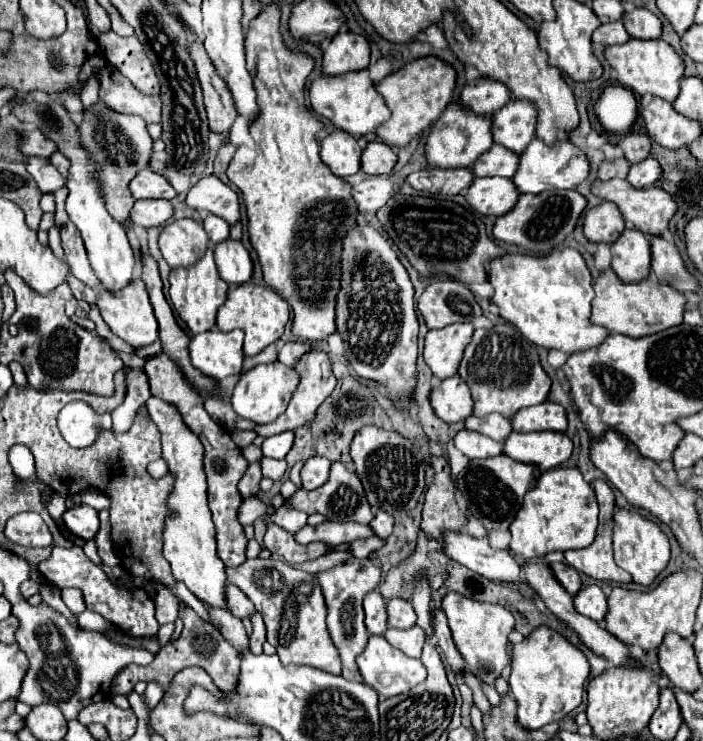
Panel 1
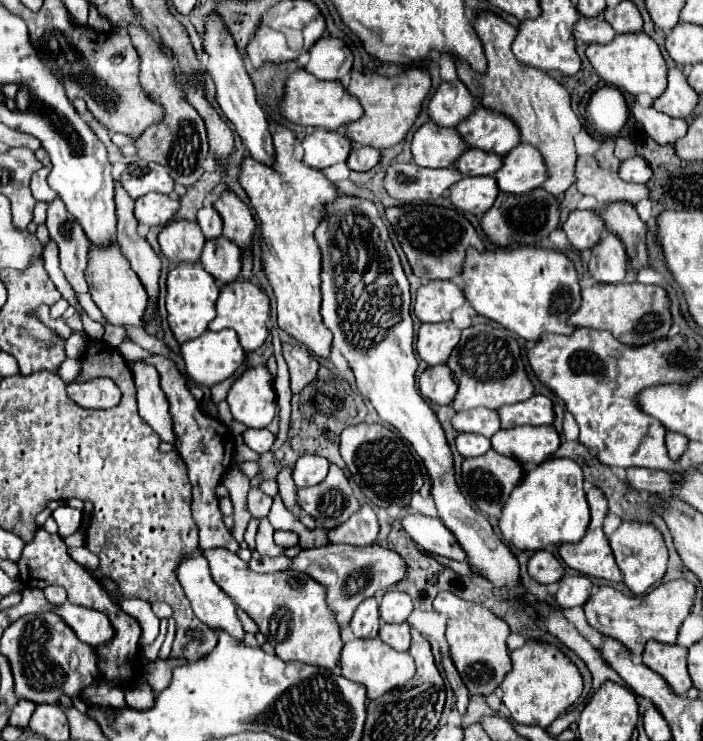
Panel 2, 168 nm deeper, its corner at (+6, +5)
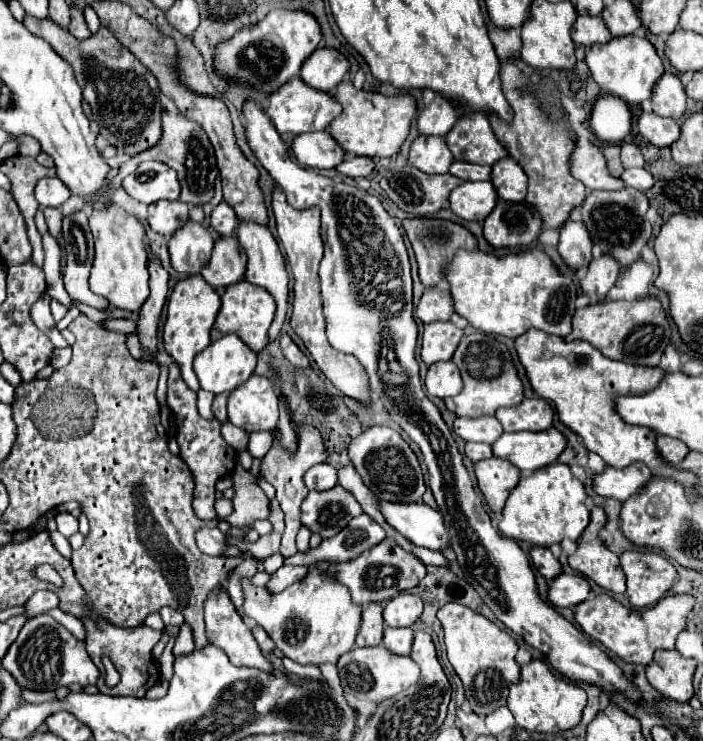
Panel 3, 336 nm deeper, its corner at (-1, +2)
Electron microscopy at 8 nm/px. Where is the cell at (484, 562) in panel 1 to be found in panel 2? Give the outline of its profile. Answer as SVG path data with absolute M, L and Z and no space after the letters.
M407 515L403 519L403 527L421 549L447 559L467 561L463 547L457 543L455 535L441 523L439 517Z

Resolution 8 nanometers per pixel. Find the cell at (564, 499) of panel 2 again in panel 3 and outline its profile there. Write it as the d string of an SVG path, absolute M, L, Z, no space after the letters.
M554 462L528 476L522 476L518 486L510 492L498 524L500 532L508 538L530 542L534 546L550 546L564 538L578 540L590 522L590 510L586 508L584 484L570 472L566 464Z

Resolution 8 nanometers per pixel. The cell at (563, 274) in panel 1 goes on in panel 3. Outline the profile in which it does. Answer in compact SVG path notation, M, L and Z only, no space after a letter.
M458 250L444 268L444 278L450 284L454 312L468 320L470 326L486 334L502 334L518 338L528 328L538 328L546 334L566 336L578 296L570 278L558 274L550 258L542 250L494 256L480 250Z

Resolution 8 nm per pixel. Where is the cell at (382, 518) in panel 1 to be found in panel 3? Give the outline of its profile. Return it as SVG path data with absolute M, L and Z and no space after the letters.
M362 514L354 518L344 530L340 530L336 536L322 540L322 544L314 550L308 550L306 554L296 552L294 556L286 558L286 564L302 564L310 566L318 560L328 562L348 562L358 558L364 550L380 544L386 538L386 532L380 524L376 524L368 514Z

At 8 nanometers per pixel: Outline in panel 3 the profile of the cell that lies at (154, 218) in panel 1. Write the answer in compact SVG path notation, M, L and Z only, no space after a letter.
M160 200L148 206L148 224L154 232L170 238L188 222L188 204L180 200Z

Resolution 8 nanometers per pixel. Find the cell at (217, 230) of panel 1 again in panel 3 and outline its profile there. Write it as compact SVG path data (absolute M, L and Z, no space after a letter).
M220 202L212 214L210 214L210 224L212 228L220 234L220 236L232 236L234 230L236 230L236 224L238 224L238 218L234 214L234 210L226 204L226 202Z

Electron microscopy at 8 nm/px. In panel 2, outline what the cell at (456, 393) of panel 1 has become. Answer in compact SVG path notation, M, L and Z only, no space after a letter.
M447 365L427 367L419 377L419 391L435 405L451 405L457 395L457 381Z

